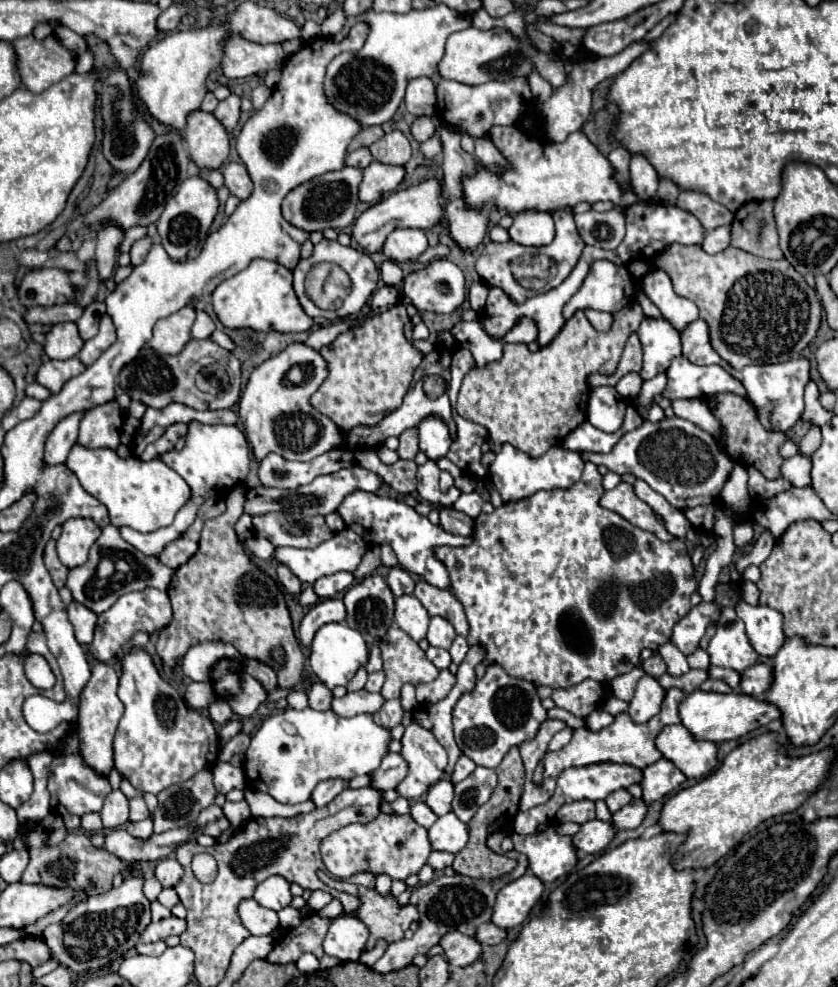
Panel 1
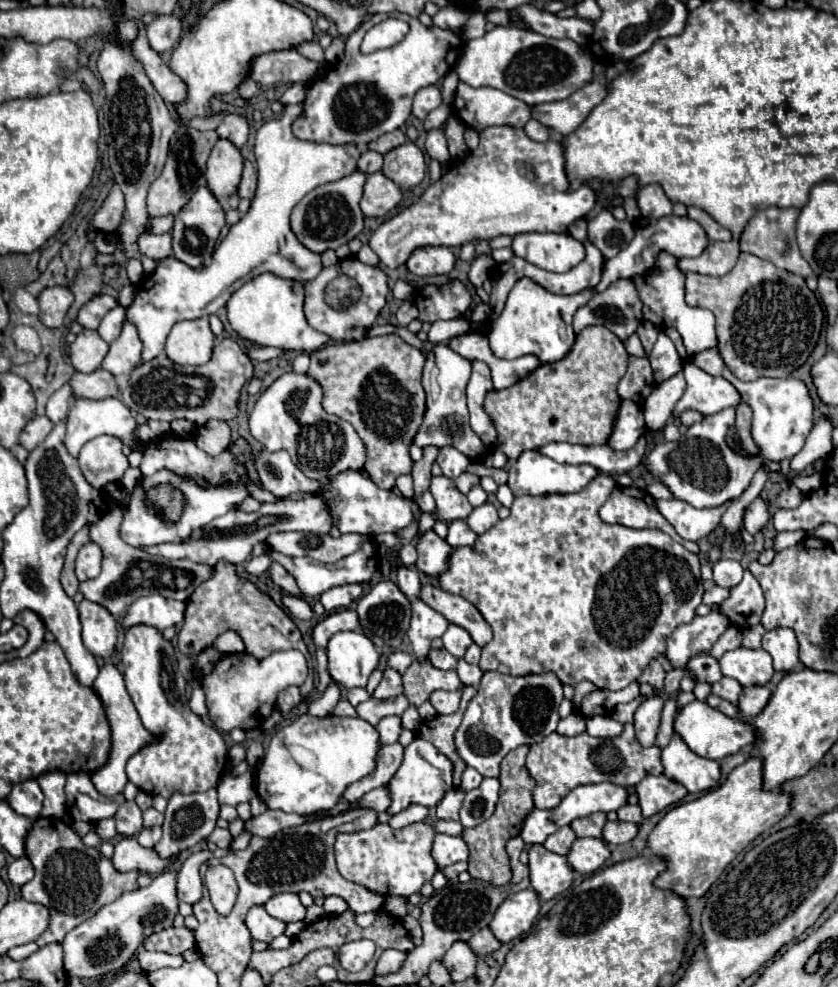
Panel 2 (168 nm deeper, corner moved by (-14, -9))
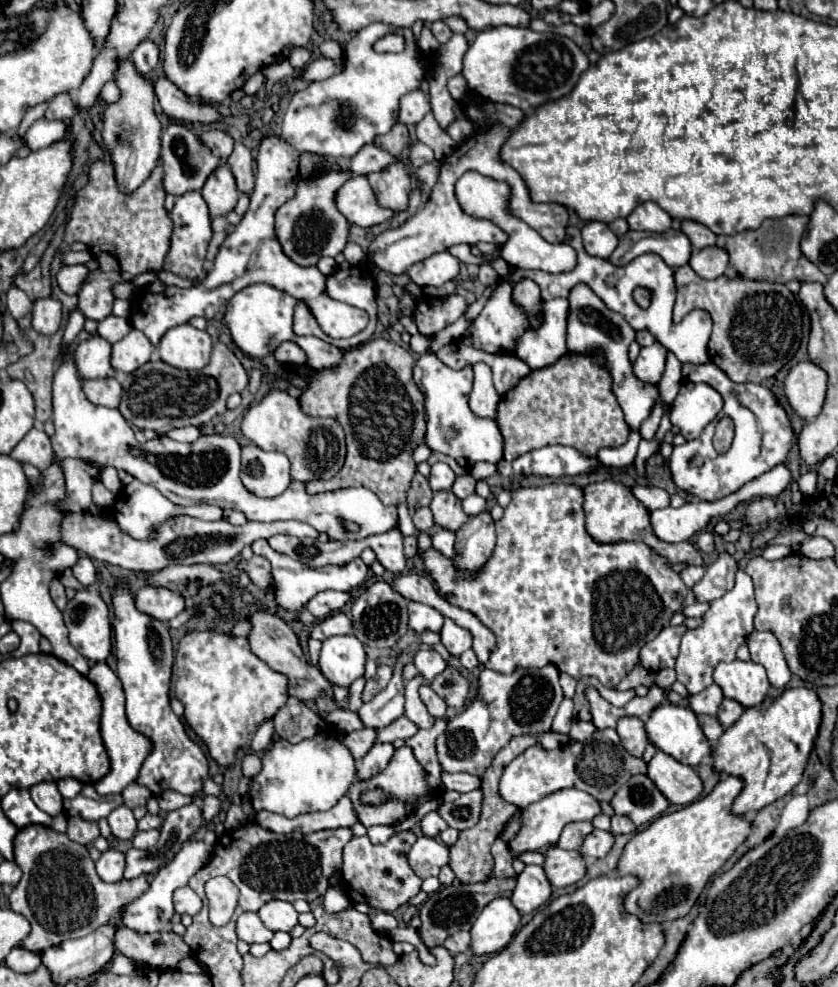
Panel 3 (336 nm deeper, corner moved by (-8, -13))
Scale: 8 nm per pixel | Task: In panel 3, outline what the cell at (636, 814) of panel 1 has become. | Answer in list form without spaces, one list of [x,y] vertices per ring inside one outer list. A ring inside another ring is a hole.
[[[593,830],[585,842],[581,844],[579,852],[581,856],[585,858],[605,858],[607,852],[611,850],[613,846],[613,834],[611,832],[605,832],[605,830]]]

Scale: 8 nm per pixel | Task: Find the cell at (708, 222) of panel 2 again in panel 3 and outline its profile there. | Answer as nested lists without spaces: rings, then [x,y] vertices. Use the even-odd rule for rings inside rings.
[[[683,220],[681,230],[683,230],[683,234],[691,240],[691,246],[693,246],[695,250],[707,248],[707,246],[715,246],[717,236],[715,236],[707,226],[703,226],[703,224],[699,224],[699,222]]]

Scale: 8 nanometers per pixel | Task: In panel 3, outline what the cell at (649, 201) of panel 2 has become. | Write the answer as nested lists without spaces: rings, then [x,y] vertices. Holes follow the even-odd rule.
[[[655,202],[639,204],[631,216],[627,218],[631,230],[645,230],[645,232],[665,232],[671,228],[671,216],[661,210]]]

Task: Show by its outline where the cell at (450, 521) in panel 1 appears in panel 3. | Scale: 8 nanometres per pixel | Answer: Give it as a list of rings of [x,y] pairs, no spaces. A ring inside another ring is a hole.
[[[439,530],[437,534],[431,536],[431,546],[447,558],[453,556],[453,544],[455,544],[455,534],[449,530]]]

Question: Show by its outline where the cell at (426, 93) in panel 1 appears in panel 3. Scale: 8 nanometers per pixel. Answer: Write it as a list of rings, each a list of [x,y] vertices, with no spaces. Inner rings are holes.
[[[411,90],[399,102],[399,120],[403,124],[419,124],[429,110],[429,96],[421,90]]]

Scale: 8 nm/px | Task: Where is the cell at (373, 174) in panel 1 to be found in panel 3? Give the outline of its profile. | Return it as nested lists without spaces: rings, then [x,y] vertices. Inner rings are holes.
[[[365,176],[349,178],[335,194],[337,210],[347,218],[349,224],[363,228],[381,224],[395,216],[395,212],[385,210],[377,204],[377,198]]]

